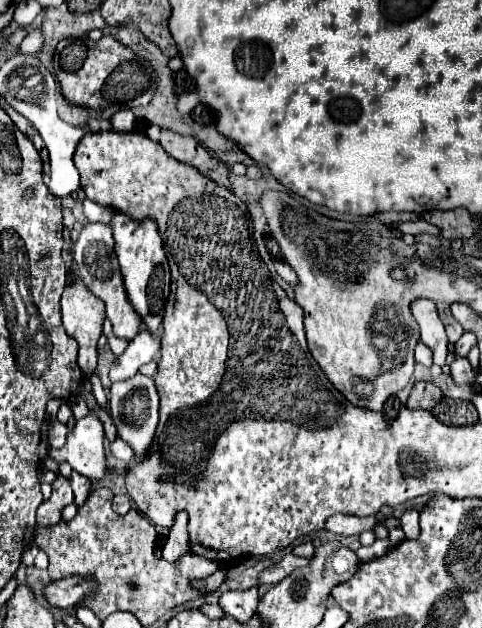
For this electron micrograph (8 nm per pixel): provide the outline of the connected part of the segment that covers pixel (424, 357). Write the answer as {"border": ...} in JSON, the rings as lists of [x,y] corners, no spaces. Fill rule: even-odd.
{"border":[[[421,341],[415,347],[415,361],[421,363],[421,365],[425,365],[425,367],[433,365],[433,353],[431,353],[431,349],[425,343],[421,343]]]}

